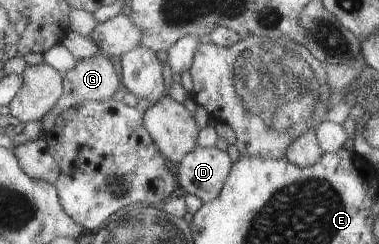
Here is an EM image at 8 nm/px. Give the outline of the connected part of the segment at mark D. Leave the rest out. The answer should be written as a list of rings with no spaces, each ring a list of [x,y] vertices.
[[[195,146],[176,166],[176,184],[202,202],[216,198],[231,169],[227,153],[215,146]]]

